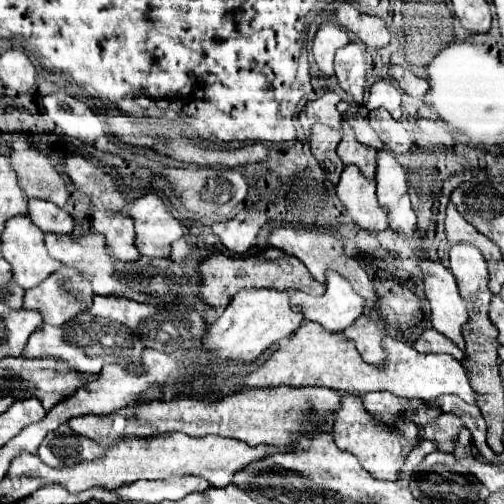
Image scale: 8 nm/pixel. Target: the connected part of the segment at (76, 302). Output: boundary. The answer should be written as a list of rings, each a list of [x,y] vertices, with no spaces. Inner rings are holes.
[[[62,266],[60,270],[52,272],[40,286],[26,290],[24,294],[24,308],[38,310],[46,324],[62,326],[64,322],[72,320],[76,314],[84,312],[92,302],[92,286],[90,282],[72,266]],[[64,282],[72,282],[74,292],[66,296]]]

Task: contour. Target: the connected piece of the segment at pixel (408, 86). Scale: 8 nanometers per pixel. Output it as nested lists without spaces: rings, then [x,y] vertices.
[[[414,74],[406,76],[406,82],[402,82],[404,90],[412,96],[422,96],[426,90],[428,90],[428,80],[426,78],[418,78]]]

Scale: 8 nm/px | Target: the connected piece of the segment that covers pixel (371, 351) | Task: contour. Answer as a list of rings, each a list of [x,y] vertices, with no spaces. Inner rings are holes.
[[[360,316],[342,334],[356,344],[356,350],[360,352],[364,362],[372,366],[384,366],[386,362],[384,340],[388,338],[388,328],[384,320],[372,316]]]

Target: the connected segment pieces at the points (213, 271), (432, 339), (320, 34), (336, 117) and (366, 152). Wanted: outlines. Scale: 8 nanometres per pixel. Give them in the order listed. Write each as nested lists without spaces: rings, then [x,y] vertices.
[[[266,248],[258,256],[244,256],[244,258],[230,258],[222,252],[216,252],[208,260],[202,262],[200,274],[204,278],[204,286],[200,290],[200,298],[210,306],[222,306],[226,308],[232,296],[242,288],[276,288],[276,290],[304,290],[308,294],[320,296],[324,294],[324,284],[316,282],[312,274],[308,274],[308,268],[294,256],[284,254],[282,250]]]
[[[426,330],[416,342],[414,342],[414,348],[418,352],[436,352],[436,354],[450,354],[452,358],[456,360],[464,360],[464,352],[450,340],[450,338],[444,338],[444,334],[436,332],[436,330]]]
[[[336,14],[334,16],[328,16],[326,22],[320,24],[318,32],[316,32],[316,38],[314,38],[314,46],[312,46],[312,54],[314,54],[314,60],[318,64],[318,68],[326,74],[326,76],[332,76],[334,74],[334,54],[338,48],[346,46],[350,40],[348,40],[348,34],[346,34],[346,28],[338,24],[338,18]]]
[[[326,92],[324,96],[320,96],[318,100],[312,100],[306,104],[306,108],[300,112],[300,124],[306,130],[306,134],[310,132],[310,126],[316,122],[324,122],[332,128],[340,128],[342,116],[336,110],[336,104],[340,102],[340,96],[336,92]]]
[[[350,132],[344,134],[336,152],[344,164],[356,164],[364,176],[374,178],[374,174],[376,174],[376,150],[372,150],[370,146],[364,146],[362,142],[356,142],[356,138]]]

